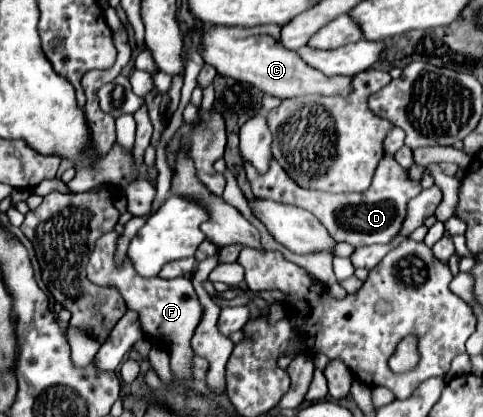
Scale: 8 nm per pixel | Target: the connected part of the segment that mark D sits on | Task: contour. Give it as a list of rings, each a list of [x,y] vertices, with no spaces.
[[[385,154],[381,158],[381,162],[375,170],[375,178],[373,178],[371,188],[367,192],[361,192],[361,194],[359,192],[333,194],[333,192],[319,192],[319,190],[301,188],[295,180],[291,180],[287,176],[287,172],[279,166],[279,162],[275,162],[275,158],[271,160],[267,172],[259,172],[247,160],[243,160],[243,168],[245,168],[247,180],[251,182],[255,196],[259,196],[259,188],[261,188],[261,196],[265,196],[265,198],[281,200],[281,202],[309,210],[327,228],[329,236],[335,242],[349,242],[355,248],[357,246],[371,246],[371,244],[389,244],[391,238],[399,232],[399,228],[403,224],[407,202],[423,190],[421,184],[411,182],[407,178],[407,170],[401,168],[391,154]]]

